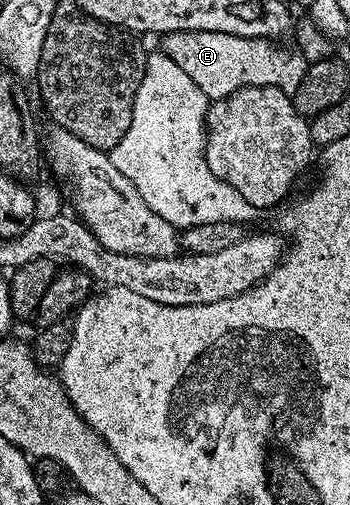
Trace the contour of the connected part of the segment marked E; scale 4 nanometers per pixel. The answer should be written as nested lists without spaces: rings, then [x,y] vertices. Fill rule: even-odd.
[[[171,31],[170,34],[161,36],[160,50],[163,55],[172,57],[196,85],[200,85],[203,96],[213,101],[223,99],[236,93],[242,87],[278,87],[285,95],[293,96],[295,89],[304,81],[304,73],[308,62],[298,49],[290,52],[286,47],[278,47],[277,42],[268,39],[245,39],[236,37],[232,33],[208,33],[207,31]]]

